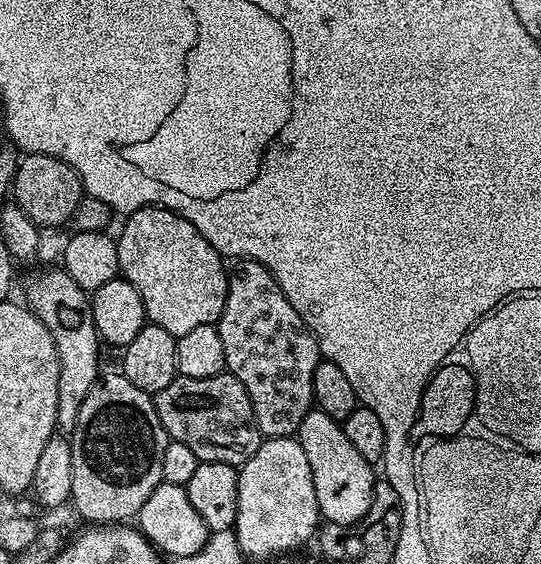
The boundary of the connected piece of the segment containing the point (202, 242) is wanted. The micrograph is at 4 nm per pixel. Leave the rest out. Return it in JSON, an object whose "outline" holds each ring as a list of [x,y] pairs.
{"outline":[[[161,205],[144,206],[127,215],[123,222],[124,227],[116,238],[120,274],[130,284],[134,284],[138,296],[142,296],[145,319],[166,329],[176,339],[186,336],[186,332],[199,328],[202,324],[219,323],[228,295],[229,271],[226,266],[224,270],[225,259],[208,243],[206,236],[202,236],[202,232],[198,232],[198,228],[190,224],[190,220],[173,210],[165,210]]]}

